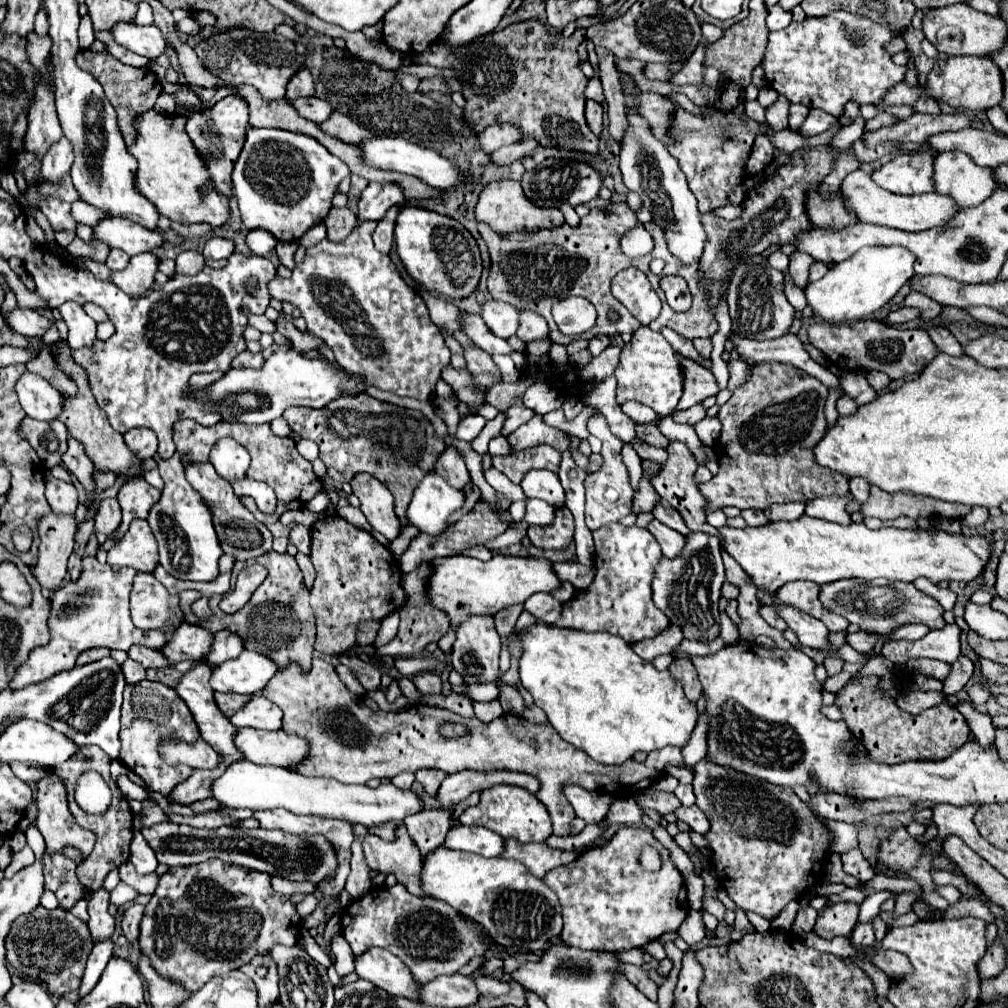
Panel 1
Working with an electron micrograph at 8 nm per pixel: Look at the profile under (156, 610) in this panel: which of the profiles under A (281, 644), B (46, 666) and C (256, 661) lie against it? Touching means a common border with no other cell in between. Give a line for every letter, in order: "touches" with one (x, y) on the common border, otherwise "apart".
A: touches (179, 607)
B: touches (131, 617)
C: apart

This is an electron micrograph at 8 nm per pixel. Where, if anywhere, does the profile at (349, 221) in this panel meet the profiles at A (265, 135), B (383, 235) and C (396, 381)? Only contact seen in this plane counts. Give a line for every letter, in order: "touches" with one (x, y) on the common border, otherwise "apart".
A: touches (327, 213)
B: apart
C: touches (345, 237)

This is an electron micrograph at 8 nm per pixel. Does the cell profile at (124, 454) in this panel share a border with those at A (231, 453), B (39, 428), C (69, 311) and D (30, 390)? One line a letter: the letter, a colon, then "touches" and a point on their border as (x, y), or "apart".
A: apart
B: touches (63, 424)
C: touches (69, 345)
D: touches (62, 407)

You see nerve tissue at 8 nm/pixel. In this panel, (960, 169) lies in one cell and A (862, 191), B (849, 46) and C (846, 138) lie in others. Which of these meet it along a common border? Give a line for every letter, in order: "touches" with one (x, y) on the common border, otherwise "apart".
A: touches (948, 196)
B: apart
C: apart

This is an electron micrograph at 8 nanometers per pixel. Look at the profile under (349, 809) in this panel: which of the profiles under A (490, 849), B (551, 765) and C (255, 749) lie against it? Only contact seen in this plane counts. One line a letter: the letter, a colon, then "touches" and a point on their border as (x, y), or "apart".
A: apart
B: touches (325, 777)
C: touches (265, 764)

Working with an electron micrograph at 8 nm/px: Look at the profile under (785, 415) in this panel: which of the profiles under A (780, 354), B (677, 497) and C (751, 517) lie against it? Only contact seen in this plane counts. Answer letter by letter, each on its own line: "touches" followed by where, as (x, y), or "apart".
A: touches (797, 368)
B: touches (705, 500)
C: touches (752, 508)

